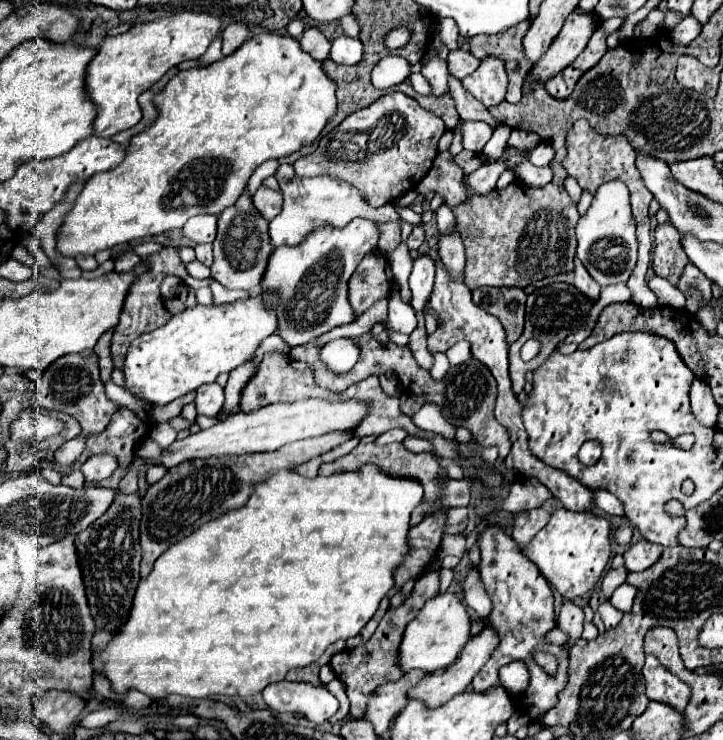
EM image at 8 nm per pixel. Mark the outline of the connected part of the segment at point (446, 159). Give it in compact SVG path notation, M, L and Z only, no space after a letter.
M443 151L435 157L435 165L431 167L429 175L419 181L419 191L427 195L429 191L439 193L449 207L457 207L469 201L469 191L465 185L463 171L453 163L449 151Z

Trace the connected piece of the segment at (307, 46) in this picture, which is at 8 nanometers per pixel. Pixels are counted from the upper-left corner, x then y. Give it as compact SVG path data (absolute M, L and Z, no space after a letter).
M311 27L311 29L307 29L303 33L301 47L303 47L303 51L311 53L319 61L327 59L327 55L329 55L329 41L327 41L327 37L317 27Z

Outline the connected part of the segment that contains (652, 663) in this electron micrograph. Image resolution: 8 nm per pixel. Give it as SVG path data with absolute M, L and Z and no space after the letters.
M647 655L643 667L643 679L647 685L649 699L663 701L675 709L685 709L691 695L689 687L681 679L671 675L671 671L667 671L653 655Z

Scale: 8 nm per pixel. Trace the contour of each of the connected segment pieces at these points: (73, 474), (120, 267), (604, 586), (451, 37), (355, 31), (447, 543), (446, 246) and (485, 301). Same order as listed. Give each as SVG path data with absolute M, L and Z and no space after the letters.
M71 469L69 473L65 473L63 475L63 483L67 485L67 487L73 487L73 489L79 489L85 481L83 481L83 473L79 471L79 469Z
M127 249L125 253L121 253L121 257L115 259L115 271L119 271L119 273L131 271L139 261L141 261L141 257L133 249Z
M625 567L607 571L605 577L603 577L603 581L601 581L601 593L609 599L611 593L615 591L615 587L617 587L619 583L625 583L625 579L627 579L627 569L625 569Z
M443 18L439 21L440 32L439 37L447 48L452 51L458 49L459 30L455 21L451 18Z
M349 13L349 15L341 17L341 19L339 19L339 23L341 23L343 31L345 31L349 37L359 37L359 21L355 19L355 15L353 15L353 13Z
M463 534L443 536L441 547L439 547L438 557L442 559L444 556L453 555L461 558L466 552L466 537Z
M457 231L453 235L439 235L439 255L447 273L451 277L461 277L465 271L465 251Z
M481 287L473 291L473 301L495 315L505 331L507 341L515 343L523 333L525 291L519 287Z

